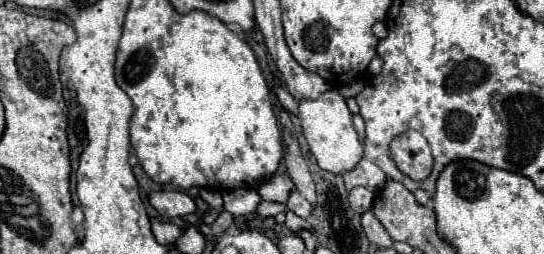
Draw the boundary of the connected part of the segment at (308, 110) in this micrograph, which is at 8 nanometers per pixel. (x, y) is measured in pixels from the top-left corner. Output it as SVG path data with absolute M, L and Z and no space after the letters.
M327 90L315 100L301 100L299 102L299 118L303 124L303 136L307 138L309 150L317 158L317 164L331 172L331 174L343 174L347 170L353 170L355 164L363 156L363 144L357 138L357 132L353 130L351 112L345 104L345 98L337 90Z

